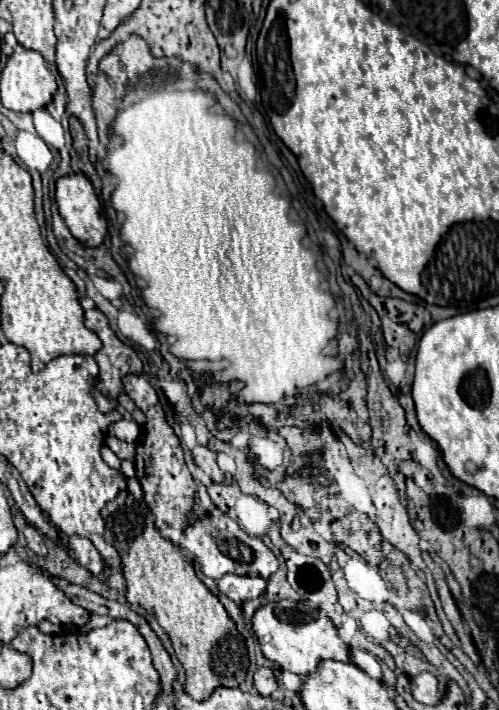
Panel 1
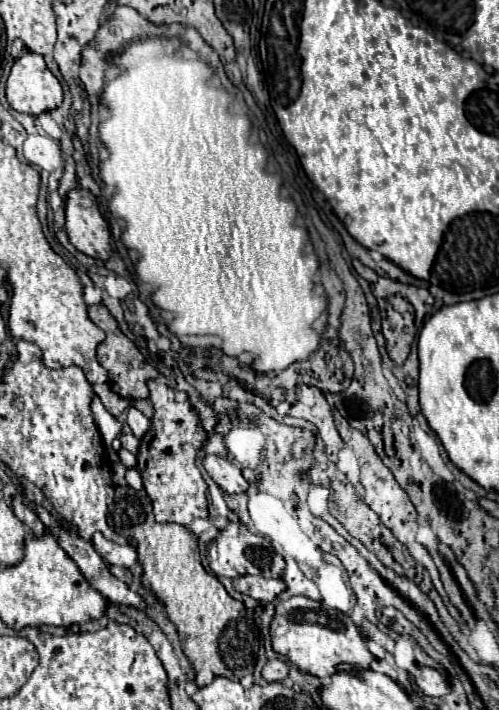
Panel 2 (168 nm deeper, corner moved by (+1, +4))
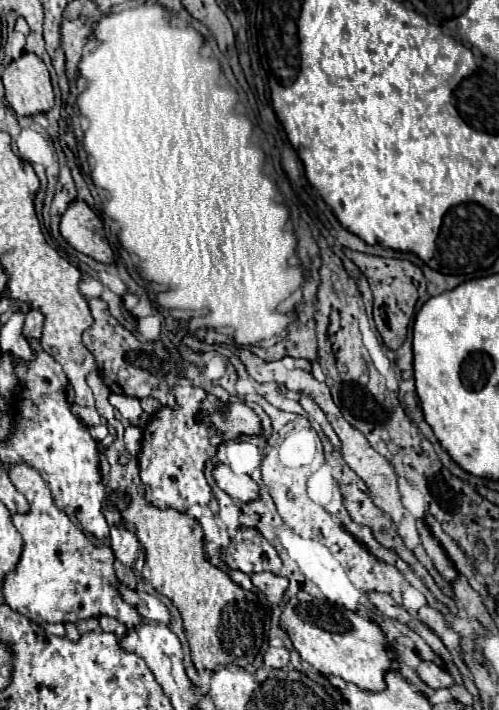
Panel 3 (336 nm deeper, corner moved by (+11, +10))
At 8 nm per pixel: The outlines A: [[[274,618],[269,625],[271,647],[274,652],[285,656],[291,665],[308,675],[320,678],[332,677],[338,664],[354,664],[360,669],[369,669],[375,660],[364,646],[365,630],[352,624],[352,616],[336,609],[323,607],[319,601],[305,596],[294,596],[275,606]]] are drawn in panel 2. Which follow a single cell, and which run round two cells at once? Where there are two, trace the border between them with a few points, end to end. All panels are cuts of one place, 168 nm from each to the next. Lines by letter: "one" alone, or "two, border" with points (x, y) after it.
A: one

